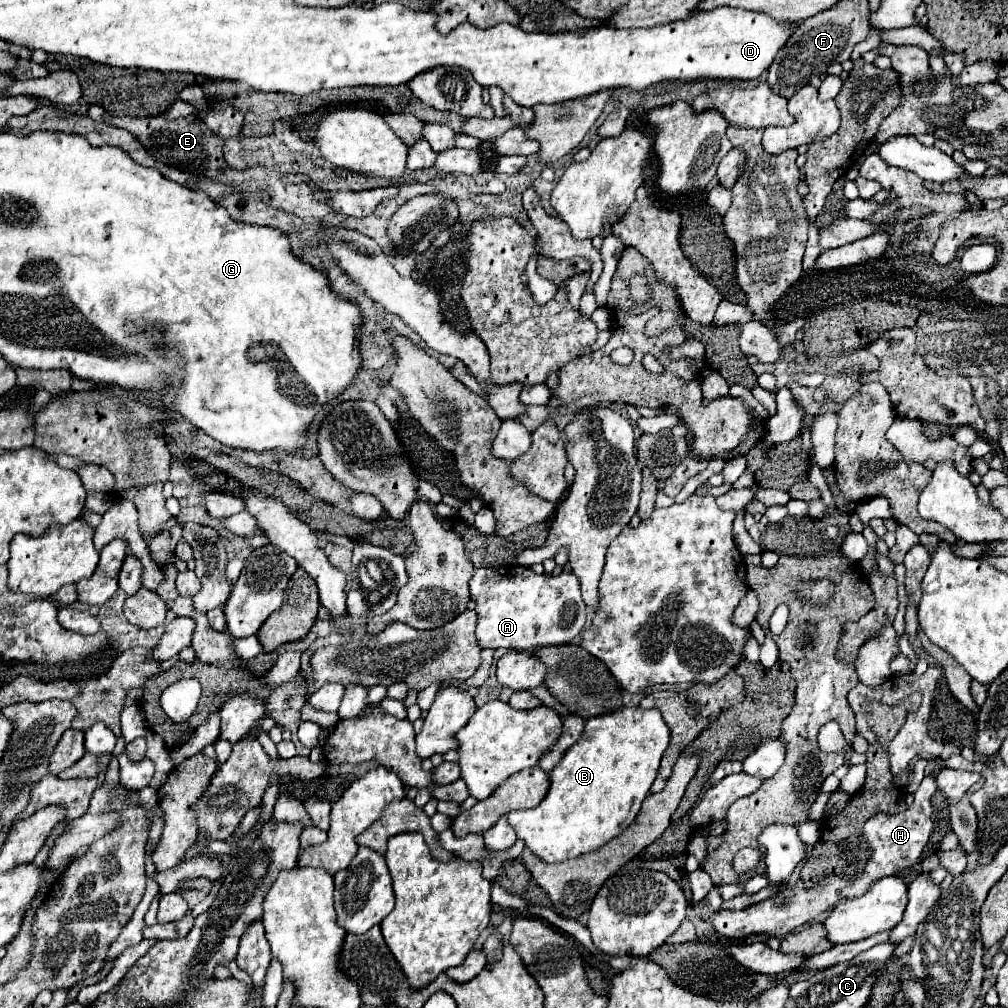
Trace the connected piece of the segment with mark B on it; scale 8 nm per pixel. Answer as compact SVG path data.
M624 706L618 712L588 718L578 742L550 772L550 788L544 800L532 810L510 812L508 822L518 838L546 862L564 862L596 850L624 832L636 818L656 778L668 740L670 730L658 710Z

